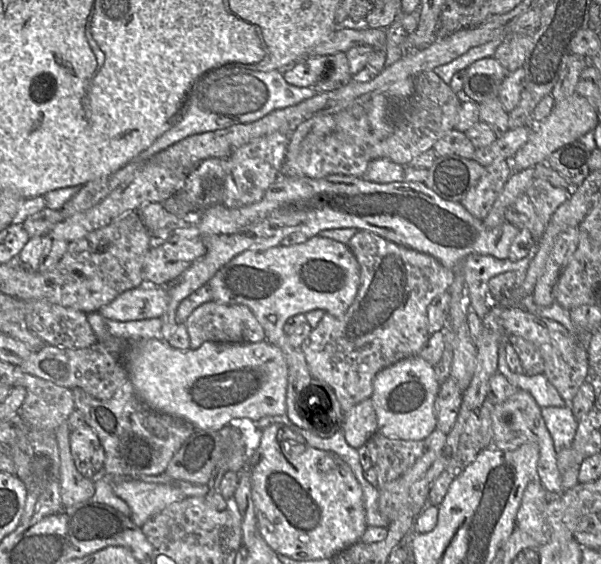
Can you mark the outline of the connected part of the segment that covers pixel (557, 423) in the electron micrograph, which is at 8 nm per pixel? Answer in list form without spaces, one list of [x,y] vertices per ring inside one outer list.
[[[570,406],[546,407],[541,410],[556,453],[571,447],[578,422]]]

